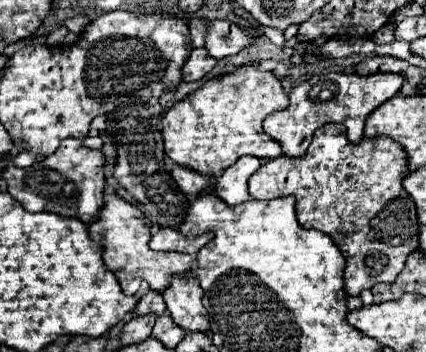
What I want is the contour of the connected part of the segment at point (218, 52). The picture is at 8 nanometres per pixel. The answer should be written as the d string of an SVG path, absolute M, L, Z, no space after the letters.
M209 21L205 29L205 49L215 59L237 55L255 41L253 35L229 21Z

